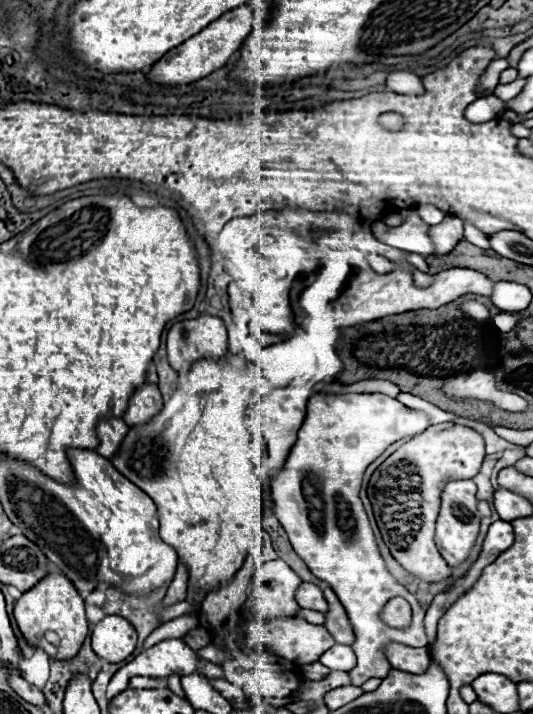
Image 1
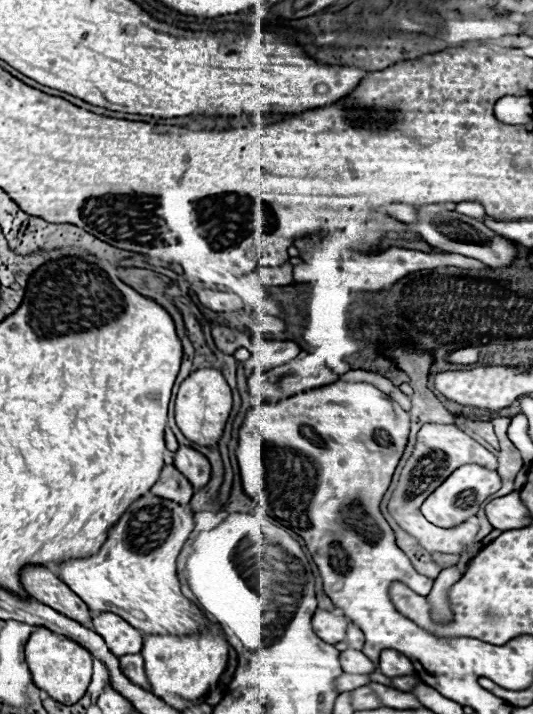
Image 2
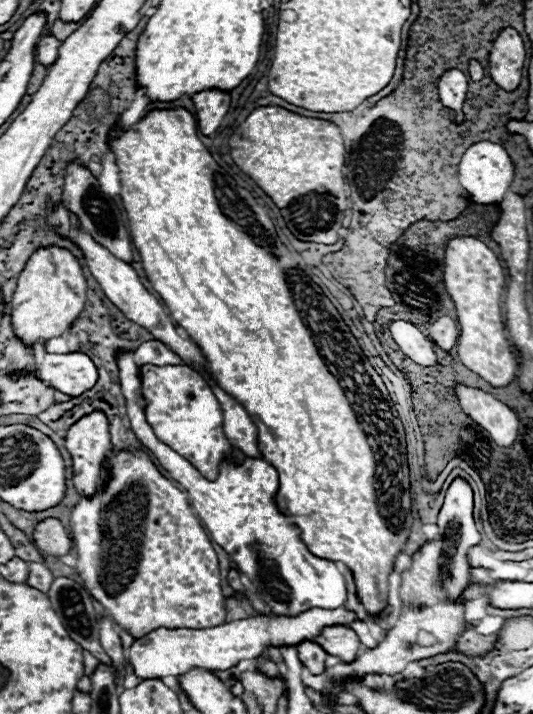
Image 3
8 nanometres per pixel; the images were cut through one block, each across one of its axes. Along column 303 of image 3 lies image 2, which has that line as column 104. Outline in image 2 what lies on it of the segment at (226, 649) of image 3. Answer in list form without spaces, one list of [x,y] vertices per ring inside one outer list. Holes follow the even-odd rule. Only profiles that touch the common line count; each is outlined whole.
[[[102,612],[94,618],[94,632],[104,638],[108,650],[116,656],[136,654],[142,648],[142,632],[112,612]]]

